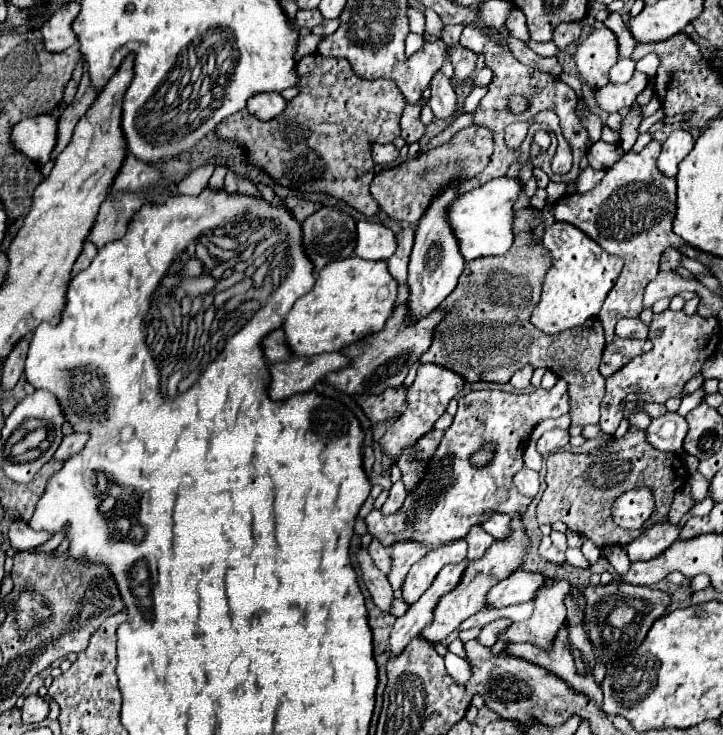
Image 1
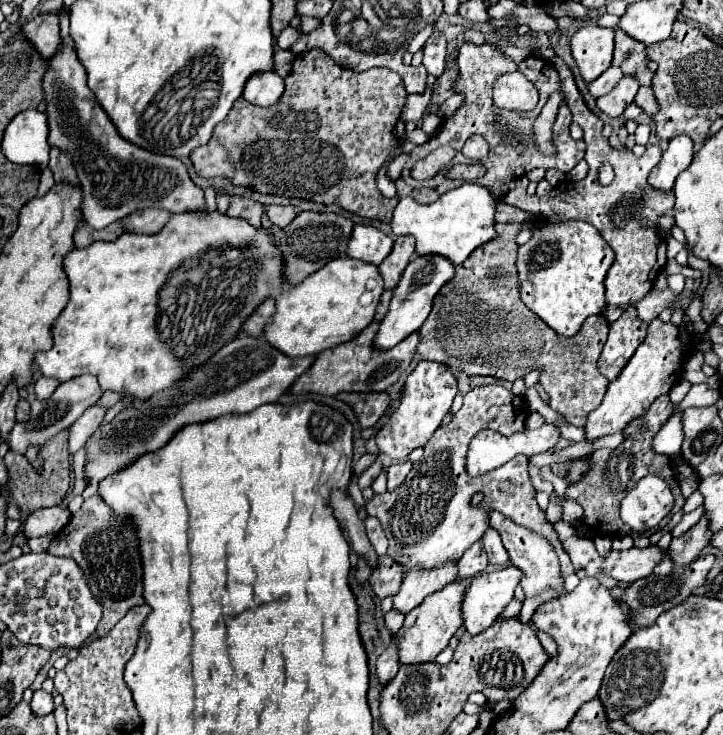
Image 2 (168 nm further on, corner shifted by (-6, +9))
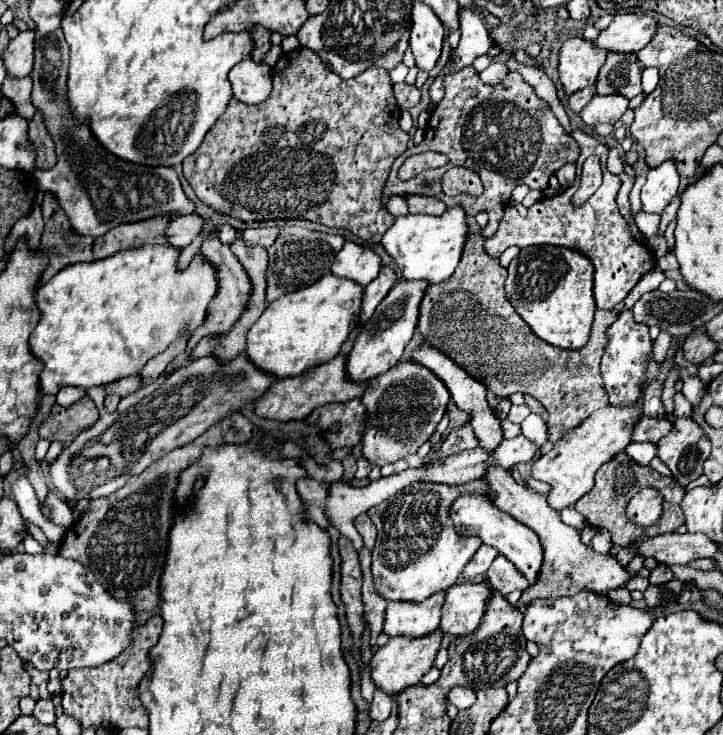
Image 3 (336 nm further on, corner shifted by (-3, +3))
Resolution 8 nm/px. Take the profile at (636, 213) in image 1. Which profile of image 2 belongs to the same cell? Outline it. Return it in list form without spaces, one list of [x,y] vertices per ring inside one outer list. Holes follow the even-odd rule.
[[[557,56],[551,62],[553,62],[555,70],[561,76],[561,92],[554,92],[549,97],[540,115],[533,122],[533,144],[545,156],[555,156],[557,154],[557,148],[553,144],[552,126],[561,105],[561,100],[569,102],[573,122],[577,122],[585,132],[583,140],[587,144],[585,160],[589,162],[589,174],[581,182],[565,180],[565,182],[553,186],[553,190],[547,196],[541,196],[541,198],[537,194],[529,196],[525,192],[527,190],[527,176],[521,176],[521,178],[517,178],[515,188],[505,194],[505,202],[511,204],[511,206],[517,206],[521,210],[531,212],[539,220],[543,220],[543,218],[547,222],[585,220],[585,222],[593,224],[599,230],[599,234],[605,238],[605,242],[615,250],[615,262],[613,262],[613,266],[611,266],[611,270],[609,270],[609,274],[605,278],[607,304],[609,306],[619,306],[619,308],[635,306],[653,288],[653,282],[659,276],[659,272],[663,270],[665,260],[667,260],[665,258],[667,244],[659,234],[657,220],[663,214],[669,214],[673,210],[673,190],[663,192],[663,190],[657,190],[657,188],[649,186],[649,182],[647,182],[647,176],[657,166],[657,162],[661,160],[663,150],[661,150],[661,146],[655,144],[655,146],[649,146],[641,158],[637,158],[637,156],[633,156],[633,152],[623,152],[623,150],[617,150],[617,148],[609,146],[607,138],[601,136],[603,120],[587,108],[587,104],[585,104],[585,100],[583,100],[583,96],[581,96],[581,92],[579,92],[579,88],[575,84],[575,76],[573,76],[571,68]],[[605,162],[609,162],[613,166],[613,170],[615,170],[615,180],[609,186],[601,186],[599,180],[597,180],[599,168]],[[643,218],[651,222],[649,228],[641,226]]]

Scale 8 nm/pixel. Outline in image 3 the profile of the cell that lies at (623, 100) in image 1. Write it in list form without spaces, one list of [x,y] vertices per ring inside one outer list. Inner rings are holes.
[[[594,94],[592,100],[580,110],[580,118],[588,126],[616,124],[626,110],[628,110],[628,98],[618,94],[612,94],[612,96]]]

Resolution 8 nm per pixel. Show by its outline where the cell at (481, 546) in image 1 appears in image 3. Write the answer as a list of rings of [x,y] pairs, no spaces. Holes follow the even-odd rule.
[[[498,556],[494,560],[494,564],[488,568],[486,576],[488,576],[492,588],[498,590],[502,596],[508,596],[514,590],[524,592],[530,586],[528,580],[522,576],[522,572],[518,572],[518,568],[514,568],[514,564],[510,564],[504,556]]]

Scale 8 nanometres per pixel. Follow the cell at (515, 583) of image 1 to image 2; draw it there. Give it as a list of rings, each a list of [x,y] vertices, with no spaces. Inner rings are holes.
[[[515,566],[473,578],[463,602],[463,626],[471,636],[487,630],[495,622],[503,608],[513,600],[515,588],[521,584],[521,578],[523,572]]]

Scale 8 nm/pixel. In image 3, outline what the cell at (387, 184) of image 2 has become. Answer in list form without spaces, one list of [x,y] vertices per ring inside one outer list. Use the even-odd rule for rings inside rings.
[[[454,206],[448,208],[442,216],[398,216],[380,242],[384,250],[396,260],[404,280],[424,280],[428,284],[440,284],[448,280],[458,266],[462,244],[466,242],[466,232],[466,214],[460,206]]]

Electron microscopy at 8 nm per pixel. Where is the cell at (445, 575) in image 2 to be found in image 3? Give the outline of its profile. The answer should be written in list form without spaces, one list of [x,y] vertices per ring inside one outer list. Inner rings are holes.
[[[438,592],[438,596],[430,596],[430,600],[422,604],[388,604],[384,632],[392,638],[420,638],[432,634],[438,630],[442,596],[444,592]]]

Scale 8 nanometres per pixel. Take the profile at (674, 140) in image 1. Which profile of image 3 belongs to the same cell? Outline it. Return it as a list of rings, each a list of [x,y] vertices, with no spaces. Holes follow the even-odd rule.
[[[666,160],[664,164],[652,168],[648,172],[648,180],[642,188],[642,210],[662,214],[668,202],[678,194],[680,176],[674,170],[674,160]]]

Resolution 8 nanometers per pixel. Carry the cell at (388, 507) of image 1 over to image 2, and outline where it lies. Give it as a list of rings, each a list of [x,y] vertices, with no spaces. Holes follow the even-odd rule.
[[[409,460],[389,466],[389,468],[387,468],[387,488],[389,488],[389,490],[395,490],[397,486],[401,486],[401,482],[403,482],[405,476],[409,474],[411,466],[413,466],[413,464],[411,464]]]

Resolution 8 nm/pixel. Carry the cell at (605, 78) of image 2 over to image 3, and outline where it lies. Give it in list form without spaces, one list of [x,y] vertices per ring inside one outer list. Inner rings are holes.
[[[584,88],[584,90],[578,90],[578,92],[570,94],[570,98],[568,98],[570,108],[572,108],[574,112],[580,112],[580,110],[586,106],[586,100],[590,100],[592,94],[594,94],[592,88]]]

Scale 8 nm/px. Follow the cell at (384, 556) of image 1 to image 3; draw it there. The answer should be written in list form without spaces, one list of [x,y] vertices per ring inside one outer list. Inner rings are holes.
[[[364,512],[364,514],[356,516],[356,518],[354,518],[354,526],[356,526],[356,530],[360,532],[360,536],[362,536],[362,540],[364,540],[364,546],[366,546],[368,550],[372,550],[372,548],[374,548],[374,542],[376,542],[376,528],[374,528],[372,520],[368,518],[368,514]]]

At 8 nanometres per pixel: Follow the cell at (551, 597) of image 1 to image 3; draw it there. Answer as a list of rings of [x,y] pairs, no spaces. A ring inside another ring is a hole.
[[[480,494],[458,496],[450,506],[450,518],[460,536],[478,536],[482,544],[488,544],[496,548],[502,556],[506,556],[526,576],[526,580],[530,580],[530,584],[538,580],[538,572],[542,566],[542,544],[538,536],[528,526],[520,524],[510,514],[496,508],[486,496],[480,496]]]

